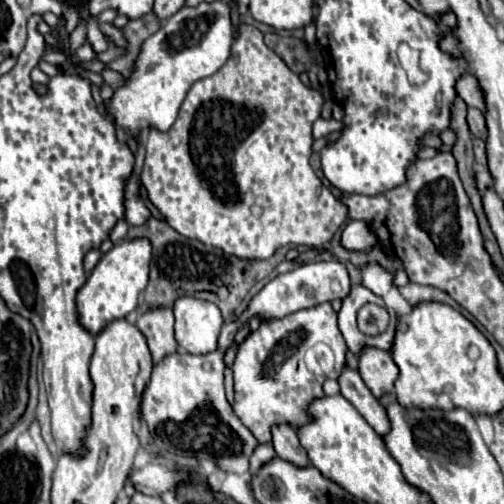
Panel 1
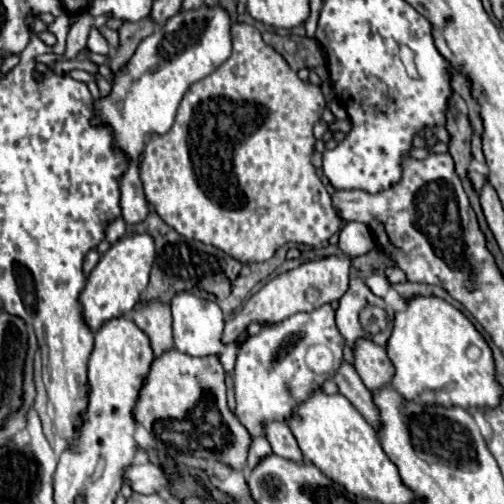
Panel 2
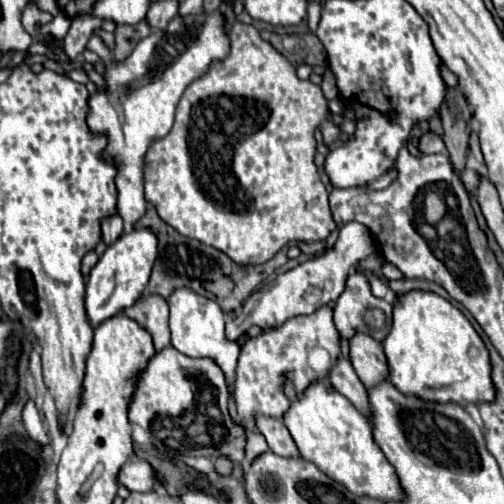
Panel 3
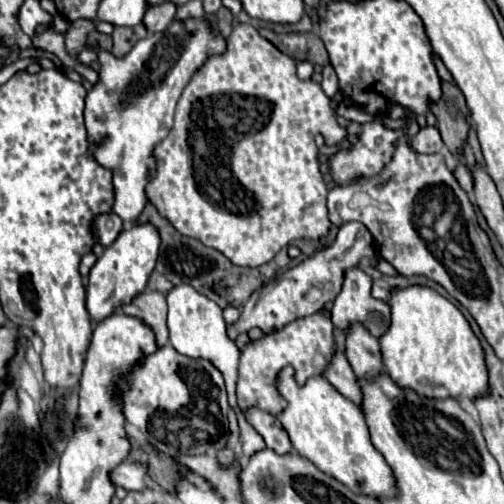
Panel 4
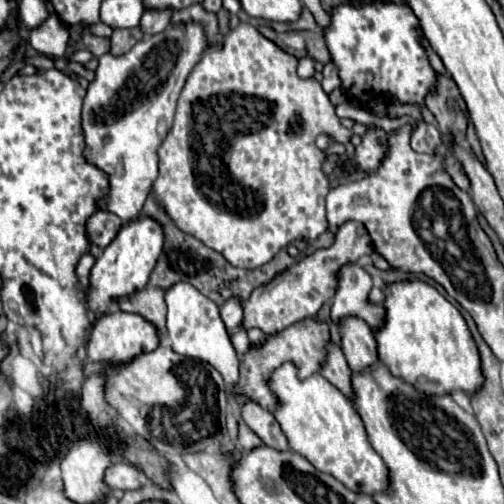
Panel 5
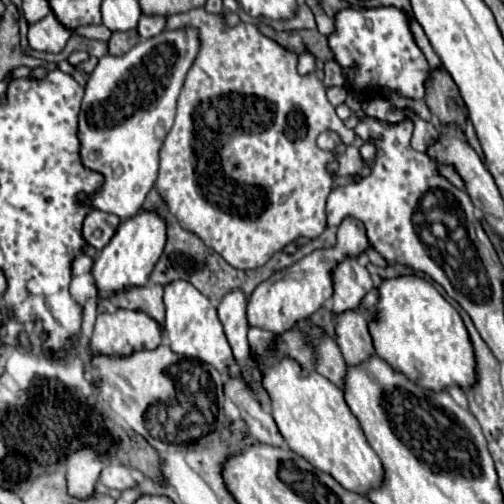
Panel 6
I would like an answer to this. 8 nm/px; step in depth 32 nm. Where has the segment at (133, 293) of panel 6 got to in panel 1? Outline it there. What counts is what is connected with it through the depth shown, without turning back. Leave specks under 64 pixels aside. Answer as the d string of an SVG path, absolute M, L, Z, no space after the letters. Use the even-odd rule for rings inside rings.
M156 308L150 312L138 314L136 326L148 342L154 364L158 364L164 356L170 356L172 352L180 350L180 348L176 348L174 320L172 320L170 308Z

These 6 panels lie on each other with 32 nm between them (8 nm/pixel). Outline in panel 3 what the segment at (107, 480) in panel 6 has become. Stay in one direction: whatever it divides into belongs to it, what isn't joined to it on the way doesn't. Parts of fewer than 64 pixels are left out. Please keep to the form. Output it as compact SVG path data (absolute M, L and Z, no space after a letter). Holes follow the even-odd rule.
M128 462L122 466L120 474L120 484L134 492L150 492L154 490L156 484L160 484L158 472L148 464L148 462Z

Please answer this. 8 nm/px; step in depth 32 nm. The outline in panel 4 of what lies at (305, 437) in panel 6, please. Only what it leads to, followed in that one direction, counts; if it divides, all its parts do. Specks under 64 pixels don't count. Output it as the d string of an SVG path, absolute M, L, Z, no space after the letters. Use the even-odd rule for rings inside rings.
M284 368L278 374L278 390L288 400L288 406L278 420L288 430L288 436L300 456L308 458L318 470L340 480L356 494L366 494L372 498L396 496L394 472L370 442L364 414L356 408L356 404L344 398L322 376L314 376L304 386L298 386L292 368Z

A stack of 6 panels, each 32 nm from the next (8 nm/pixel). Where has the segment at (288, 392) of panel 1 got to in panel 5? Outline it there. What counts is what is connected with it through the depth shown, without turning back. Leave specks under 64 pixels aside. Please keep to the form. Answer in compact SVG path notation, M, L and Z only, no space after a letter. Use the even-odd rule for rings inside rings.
M304 318L304 320L284 328L284 332L270 334L262 344L250 344L248 352L240 360L238 394L246 396L248 400L260 404L266 410L274 410L278 406L278 400L276 400L276 394L268 388L268 380L270 380L272 372L280 364L292 362L298 368L300 380L304 380L318 372L318 358L324 356L328 344L330 344L330 324L316 320L316 318Z

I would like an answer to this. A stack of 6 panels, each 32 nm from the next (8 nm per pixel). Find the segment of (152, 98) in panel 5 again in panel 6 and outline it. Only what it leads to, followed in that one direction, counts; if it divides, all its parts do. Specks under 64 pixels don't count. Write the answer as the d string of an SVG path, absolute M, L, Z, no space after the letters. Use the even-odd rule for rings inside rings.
M178 28L142 40L122 56L106 54L98 60L86 84L78 130L84 166L100 172L106 182L92 196L82 194L80 200L88 198L92 208L116 214L122 220L140 212L146 194L156 182L158 152L174 124L176 100L198 50L200 32L196 28Z

